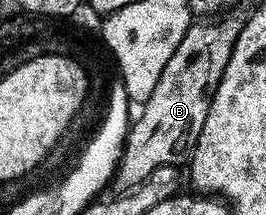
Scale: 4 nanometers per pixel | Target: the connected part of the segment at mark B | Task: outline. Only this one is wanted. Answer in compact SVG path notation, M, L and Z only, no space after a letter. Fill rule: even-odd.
M221 16L216 20L201 20L190 25L188 32L179 40L179 48L171 52L167 68L155 84L155 92L140 107L141 115L136 115L125 138L124 150L115 173L115 182L121 190L129 190L147 180L151 172L160 166L176 167L176 162L184 163L193 153L193 145L203 132L211 100L223 80L227 60L235 48L243 22L239 17Z

